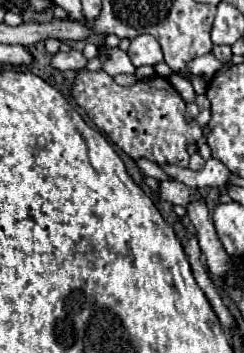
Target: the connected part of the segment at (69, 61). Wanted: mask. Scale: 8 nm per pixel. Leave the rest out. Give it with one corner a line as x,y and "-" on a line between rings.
70,50
70,52
58,52
54,58
52,58
52,66
58,68
58,70
84,70
84,66
88,64
86,56
78,50

